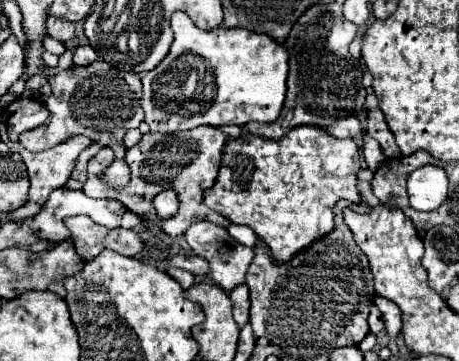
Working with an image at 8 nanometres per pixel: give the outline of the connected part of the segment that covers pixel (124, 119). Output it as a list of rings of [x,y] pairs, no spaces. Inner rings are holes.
[[[95,61],[89,67],[69,67],[59,71],[49,79],[51,95],[47,97],[49,119],[39,125],[37,129],[29,129],[29,133],[21,133],[21,145],[29,151],[43,151],[71,135],[87,135],[93,145],[81,153],[77,159],[73,179],[85,181],[87,179],[87,161],[105,145],[113,147],[115,151],[125,151],[123,135],[127,129],[139,127],[143,121],[141,109],[141,79],[137,73],[115,69],[115,73],[107,71],[105,61]]]

